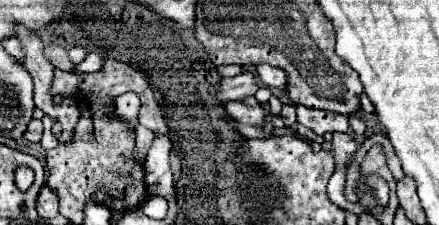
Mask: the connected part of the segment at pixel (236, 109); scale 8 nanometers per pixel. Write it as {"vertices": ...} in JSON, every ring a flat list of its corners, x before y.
{"vertices":[[245,97,241,101,227,101,223,107,233,119,237,119,241,123,247,123,247,125,259,125,265,117,265,111,257,103,255,97]]}

